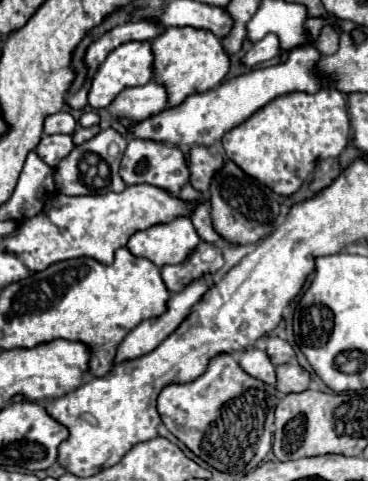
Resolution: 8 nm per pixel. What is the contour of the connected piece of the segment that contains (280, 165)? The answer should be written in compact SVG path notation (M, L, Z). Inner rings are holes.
M321 89L317 93L287 93L247 121L239 123L223 135L223 149L227 159L237 163L247 175L267 183L279 195L293 195L315 169L317 161L339 157L349 143L349 115L343 93L335 89Z

